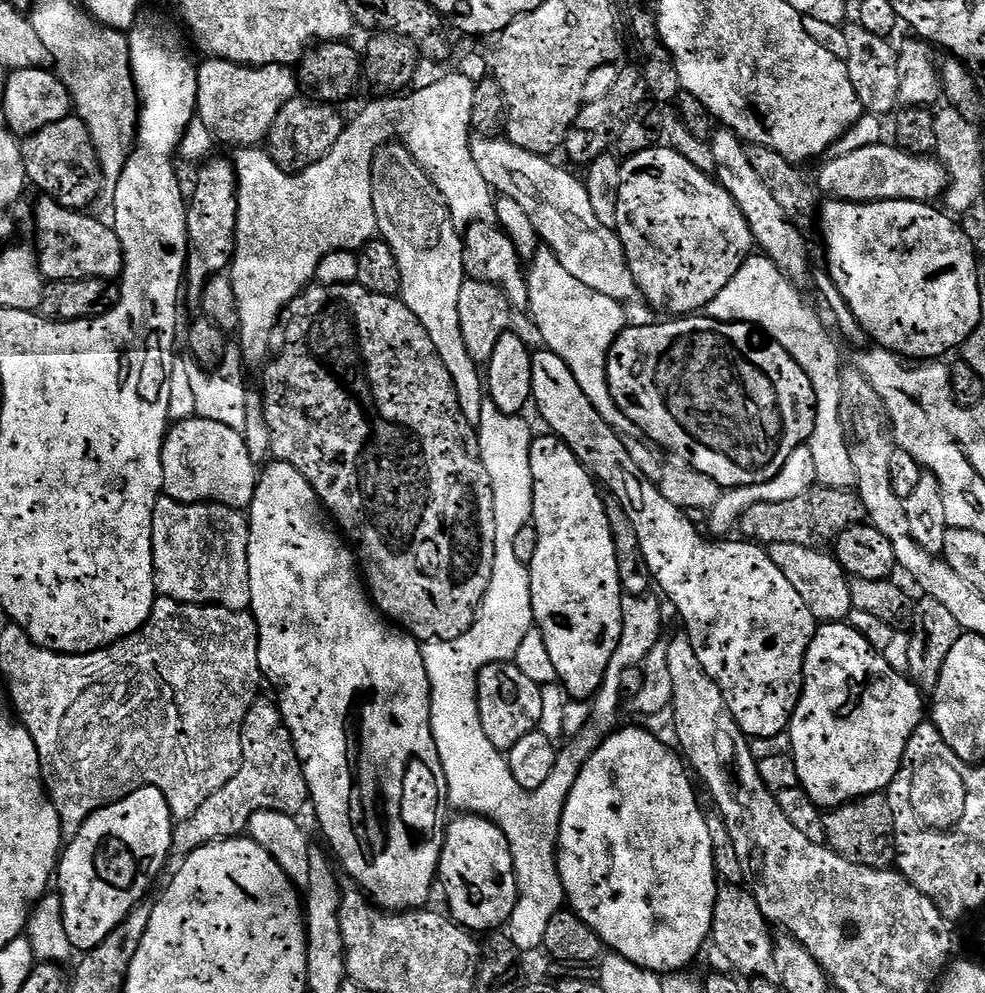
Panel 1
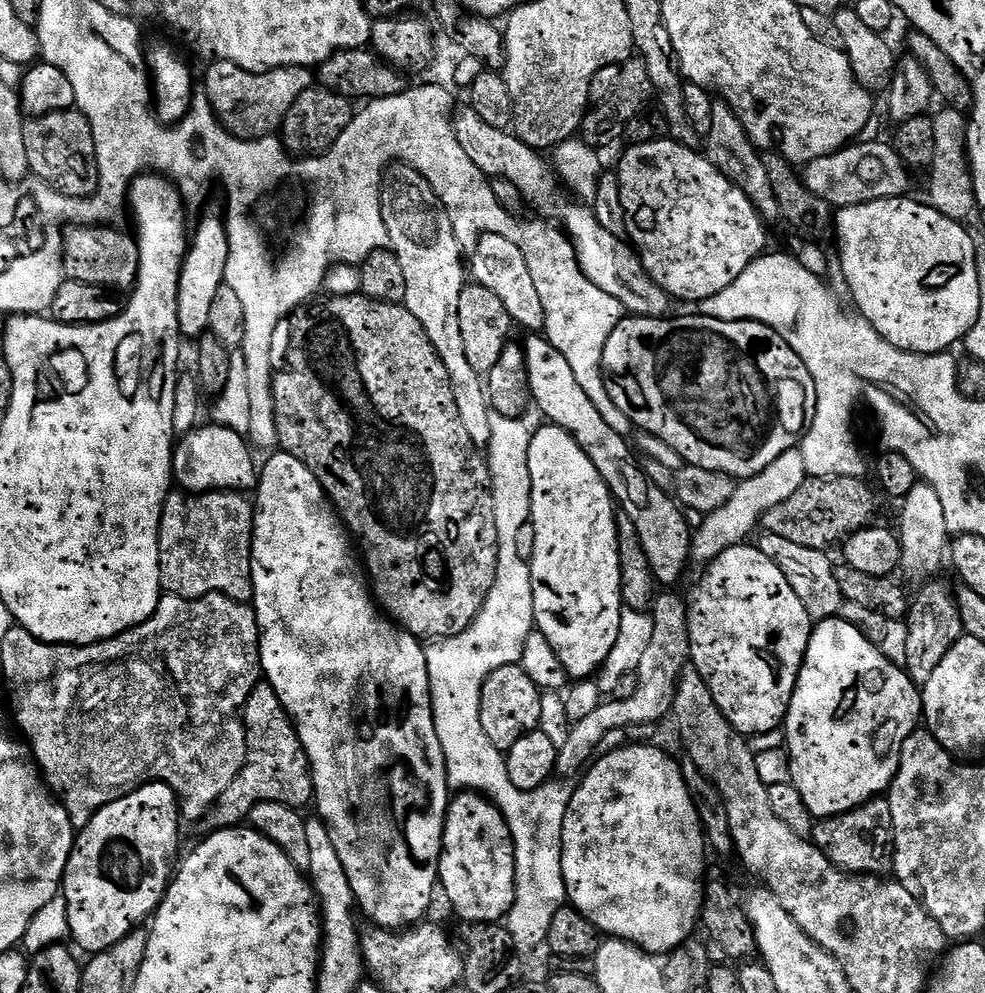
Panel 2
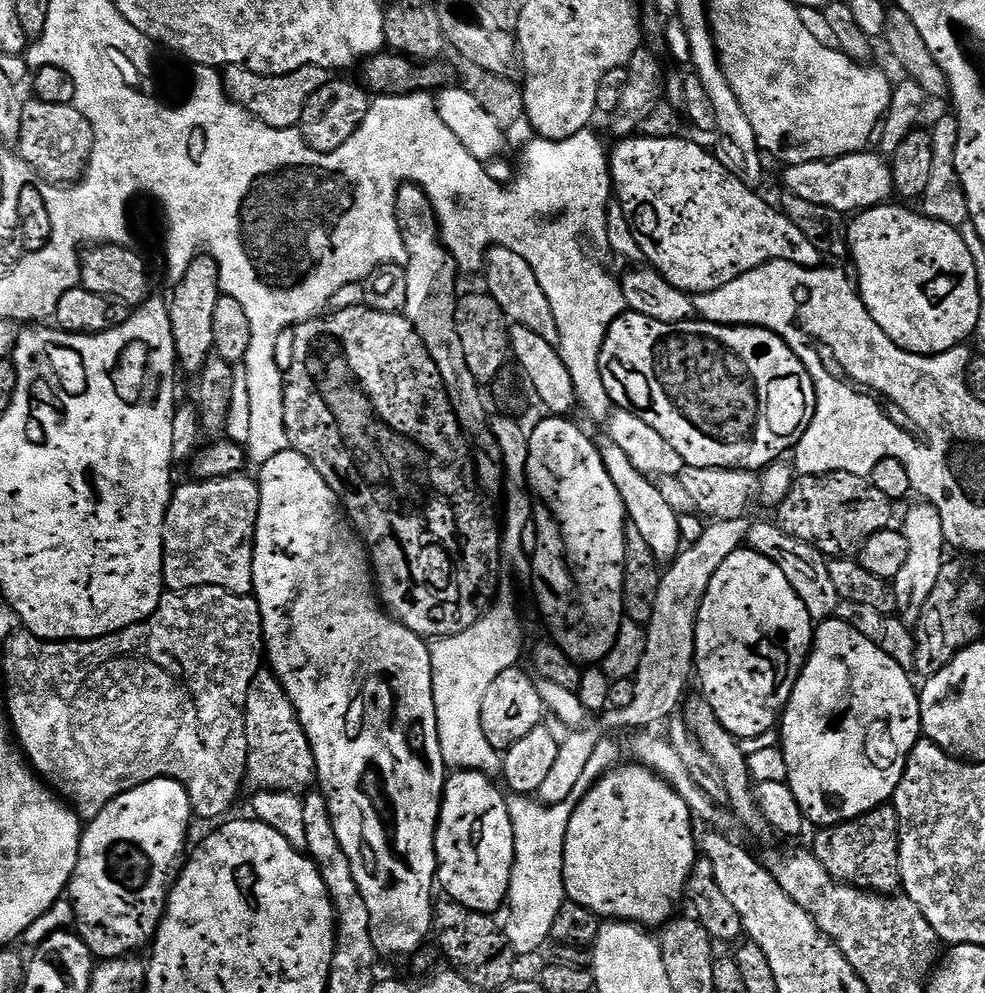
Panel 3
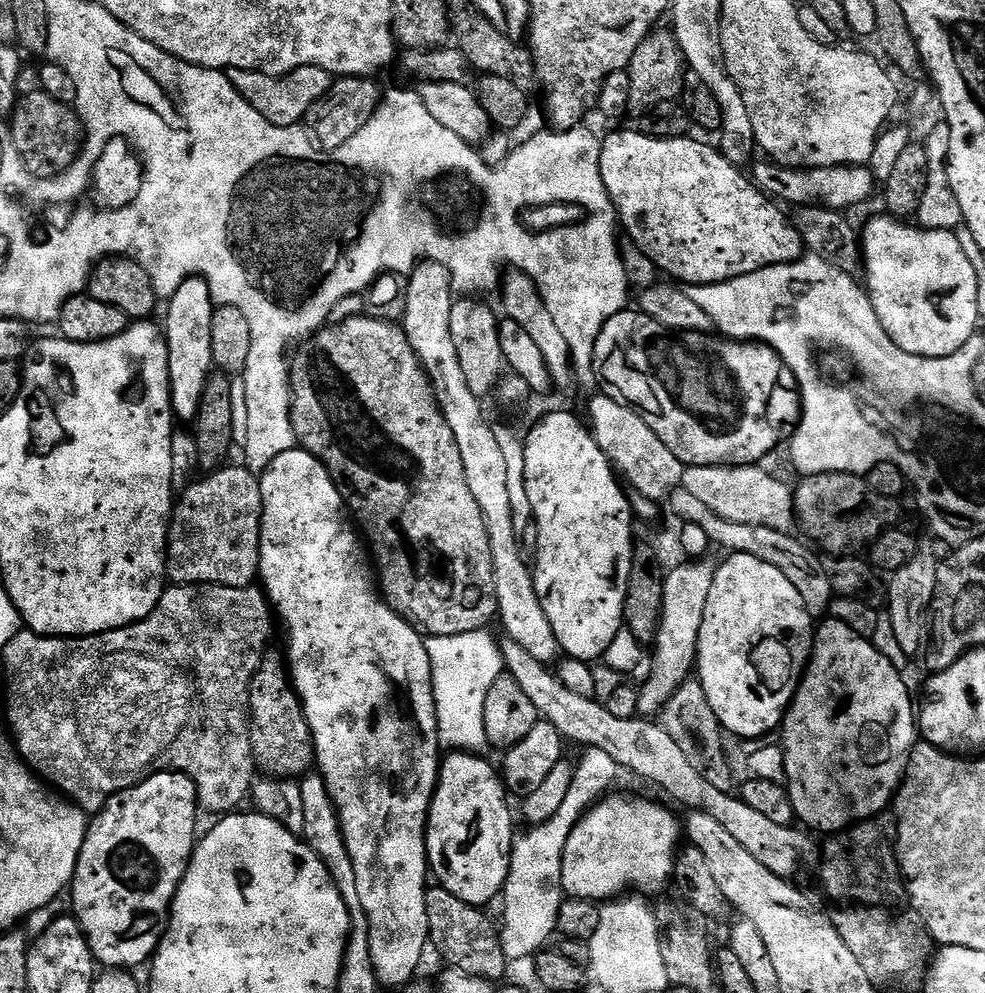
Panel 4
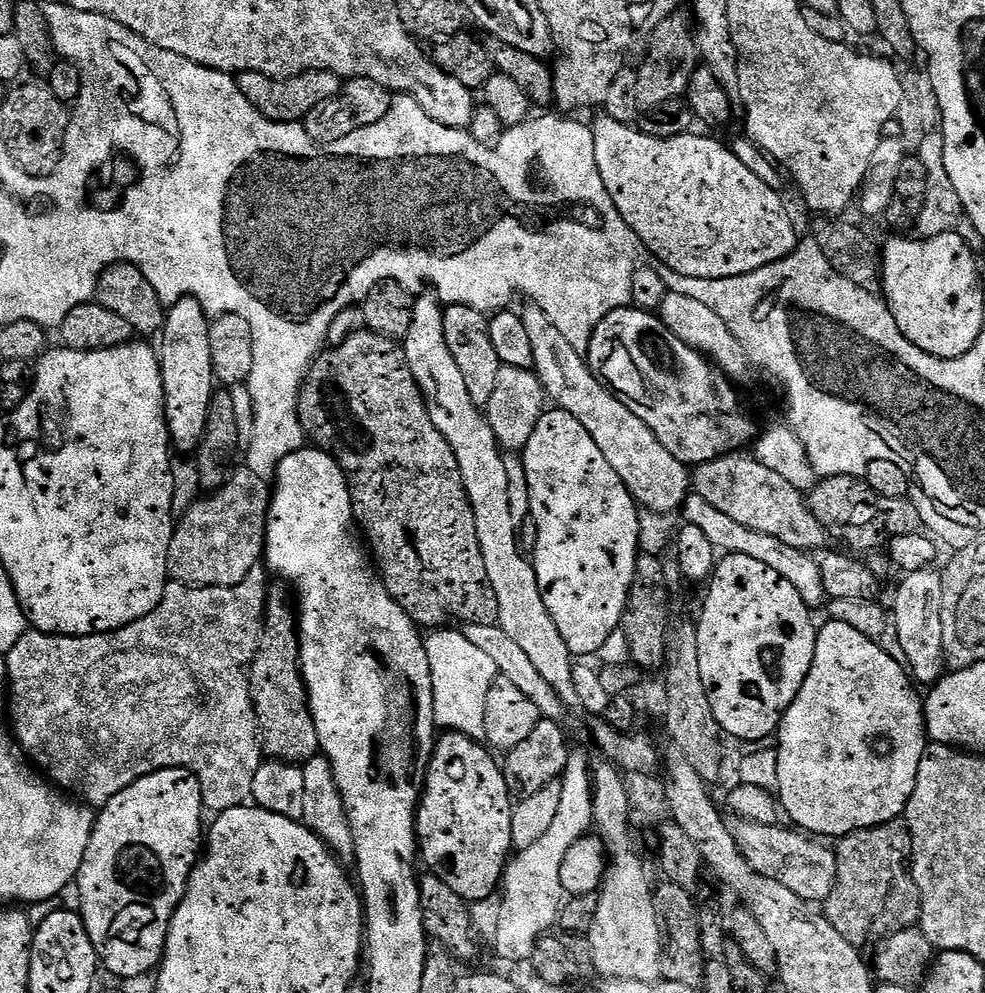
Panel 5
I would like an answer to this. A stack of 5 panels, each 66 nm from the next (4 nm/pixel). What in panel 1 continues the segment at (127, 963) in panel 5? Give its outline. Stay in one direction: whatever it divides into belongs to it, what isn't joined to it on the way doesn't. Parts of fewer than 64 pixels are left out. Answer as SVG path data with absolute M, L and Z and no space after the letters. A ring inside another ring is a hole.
M139 788L134 794L122 798L105 808L99 808L87 822L67 841L58 865L58 895L62 902L66 935L73 949L86 954L94 950L113 930L145 899L152 883L168 864L172 851L172 829L174 817L166 802L166 794L157 788Z

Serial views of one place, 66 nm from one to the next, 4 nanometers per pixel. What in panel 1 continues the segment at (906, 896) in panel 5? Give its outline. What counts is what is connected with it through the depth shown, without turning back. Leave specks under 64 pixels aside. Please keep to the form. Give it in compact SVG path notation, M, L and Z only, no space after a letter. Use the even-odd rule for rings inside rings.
M884 792L861 796L849 804L842 804L823 813L824 838L829 848L855 864L879 868L885 863L884 855L889 855L893 847L894 809Z

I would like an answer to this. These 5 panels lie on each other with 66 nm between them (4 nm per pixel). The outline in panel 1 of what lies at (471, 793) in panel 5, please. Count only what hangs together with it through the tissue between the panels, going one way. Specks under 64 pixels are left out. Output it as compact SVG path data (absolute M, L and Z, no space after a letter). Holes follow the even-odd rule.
M460 814L457 820L447 825L444 833L444 849L440 855L440 871L438 873L439 883L444 883L444 896L448 899L447 911L451 919L455 920L462 928L467 928L473 934L491 933L500 930L505 923L511 921L516 913L520 891L516 885L516 871L514 870L514 858L510 850L510 842L506 834L492 820L485 816L473 816L471 814Z

